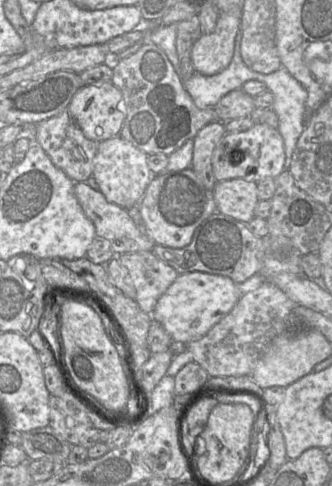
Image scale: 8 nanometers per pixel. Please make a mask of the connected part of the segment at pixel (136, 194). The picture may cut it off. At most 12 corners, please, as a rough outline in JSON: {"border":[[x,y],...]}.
{"border":[[120,135],[98,143],[92,177],[109,202],[139,204],[148,154]]}

